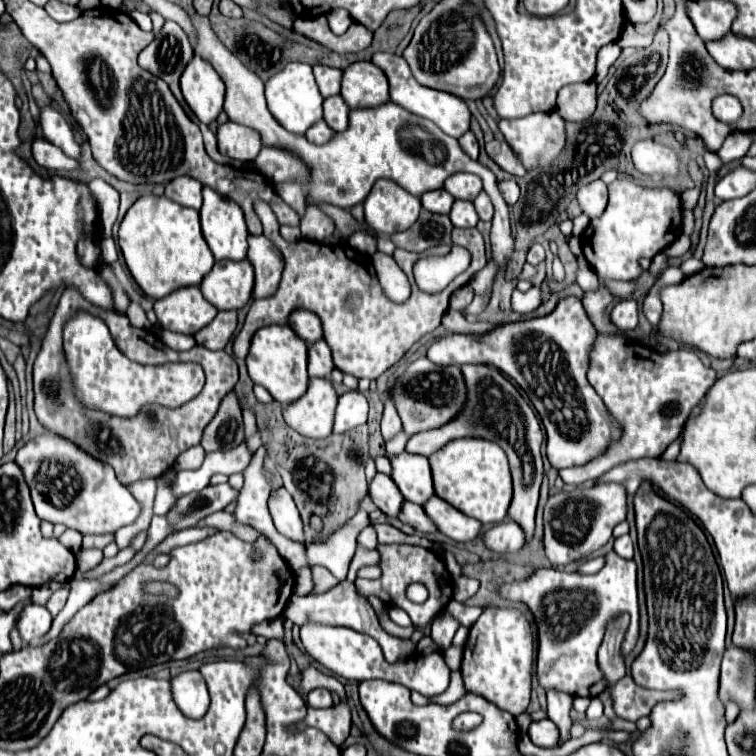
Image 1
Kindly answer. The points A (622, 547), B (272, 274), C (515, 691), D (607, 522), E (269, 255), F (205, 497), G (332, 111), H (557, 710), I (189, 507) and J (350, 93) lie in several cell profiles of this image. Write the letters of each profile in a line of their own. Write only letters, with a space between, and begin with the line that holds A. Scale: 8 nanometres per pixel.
A
B E
C
D
F I
G
H
J

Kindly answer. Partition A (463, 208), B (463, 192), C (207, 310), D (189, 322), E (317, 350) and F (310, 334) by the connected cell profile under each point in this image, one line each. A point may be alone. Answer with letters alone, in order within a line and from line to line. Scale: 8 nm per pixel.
A
B
C D
E
F

